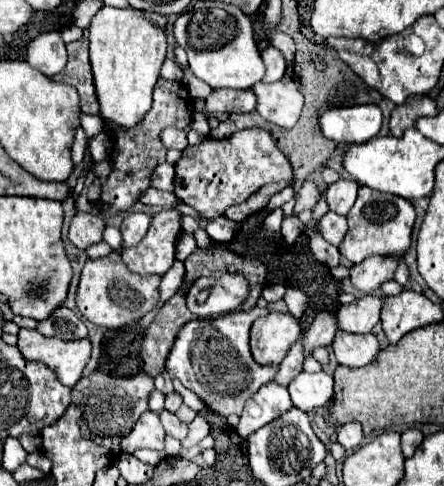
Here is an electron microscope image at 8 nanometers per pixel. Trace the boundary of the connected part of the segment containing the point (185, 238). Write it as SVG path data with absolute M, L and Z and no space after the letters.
M181 232L181 234L179 234L179 240L177 240L177 250L175 250L177 260L185 262L185 258L187 258L187 256L189 256L189 254L191 254L195 248L197 248L197 242L195 242L193 234Z

